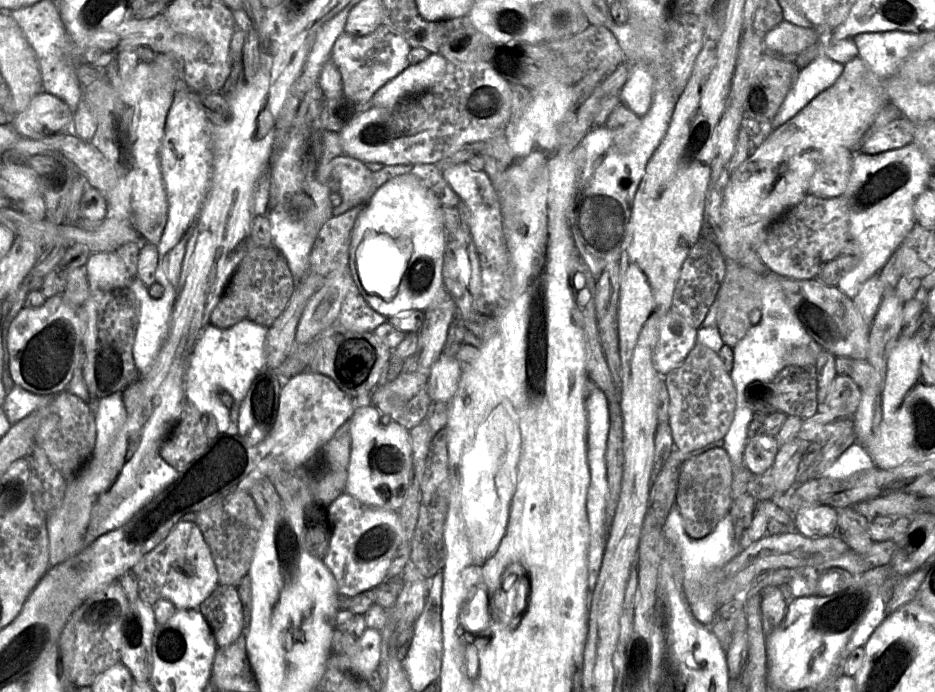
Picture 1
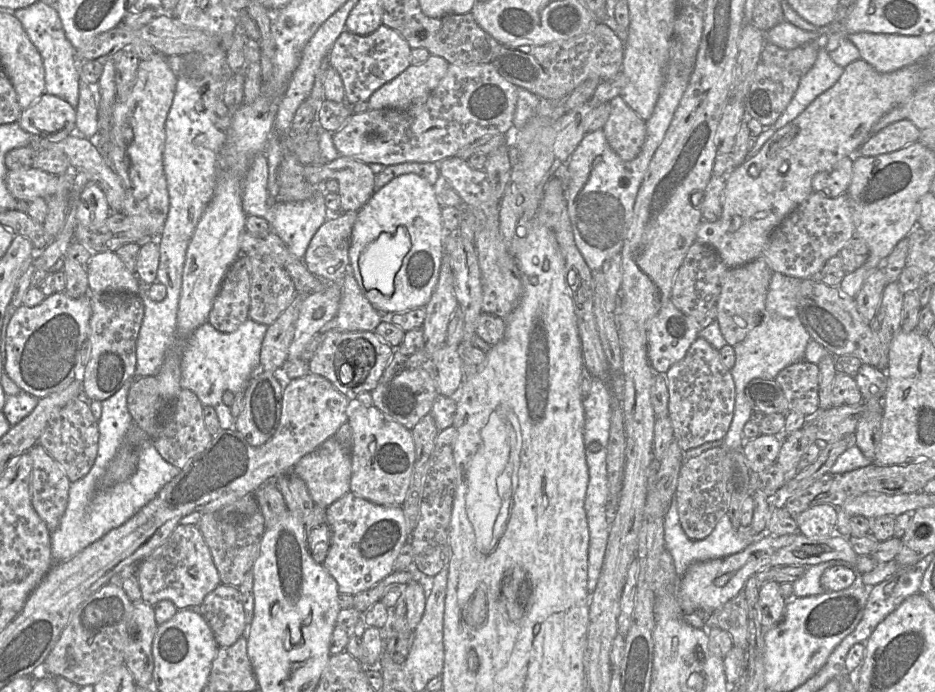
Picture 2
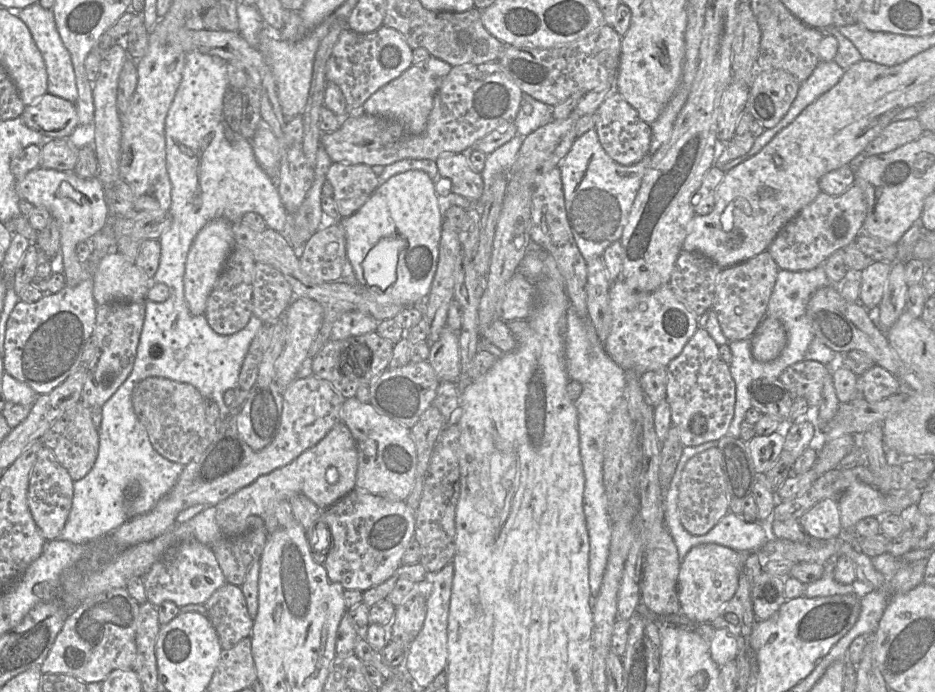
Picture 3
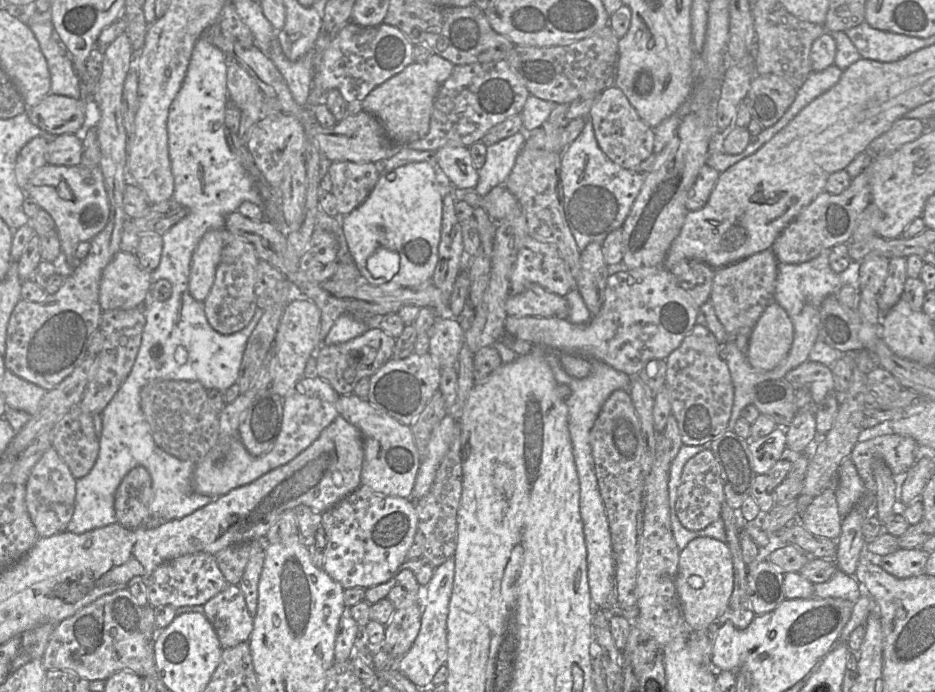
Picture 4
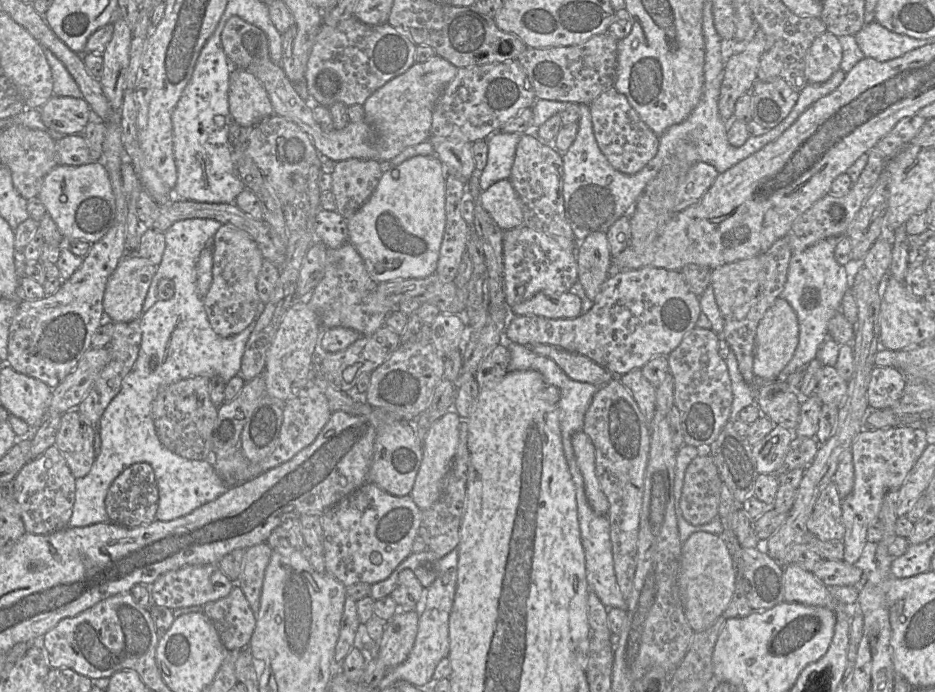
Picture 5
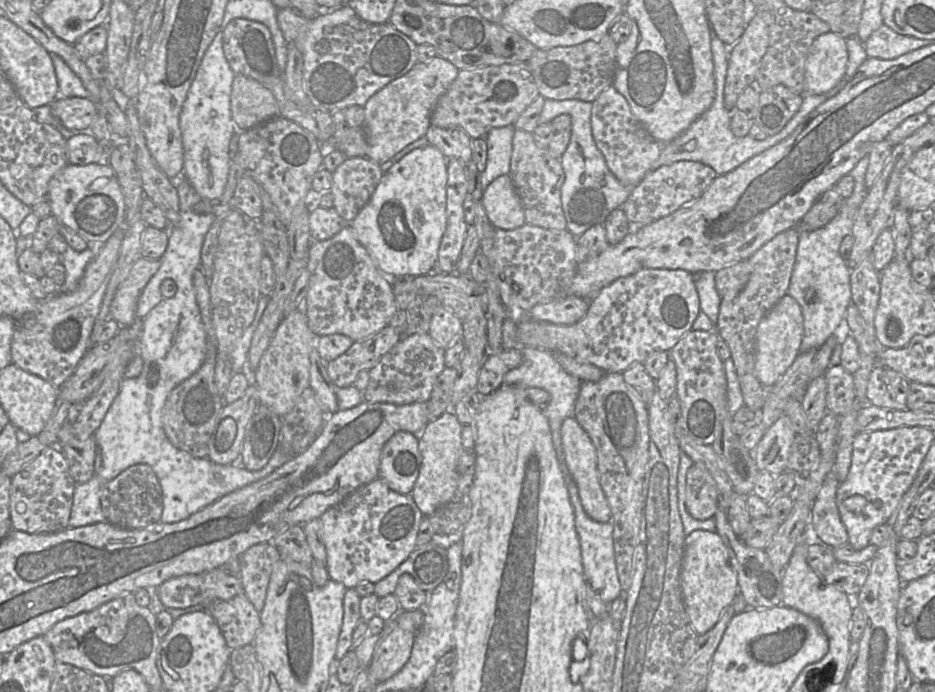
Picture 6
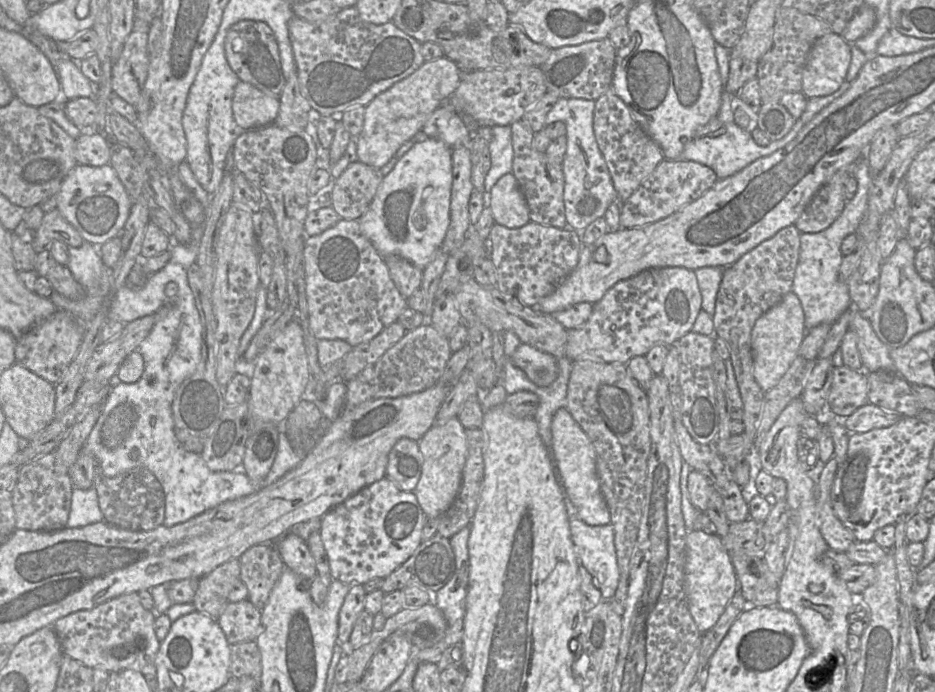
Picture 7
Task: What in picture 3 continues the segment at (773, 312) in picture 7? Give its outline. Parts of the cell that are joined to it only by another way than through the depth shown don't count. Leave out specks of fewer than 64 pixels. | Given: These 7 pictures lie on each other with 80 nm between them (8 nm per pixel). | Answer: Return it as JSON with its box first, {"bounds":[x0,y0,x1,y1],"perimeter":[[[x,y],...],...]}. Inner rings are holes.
{"bounds":[751,316,787,362],"perimeter":[[[765,316],[751,337],[752,356],[759,362],[776,359],[787,343],[784,325],[776,318]]]}

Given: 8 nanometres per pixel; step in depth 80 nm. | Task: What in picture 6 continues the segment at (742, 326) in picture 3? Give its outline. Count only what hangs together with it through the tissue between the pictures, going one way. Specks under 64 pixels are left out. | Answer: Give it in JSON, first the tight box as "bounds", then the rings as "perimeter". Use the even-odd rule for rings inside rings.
{"bounds":[715,260,752,301],"perimeter":[[[742,260],[725,266],[715,272],[715,284],[721,299],[731,301],[746,286],[752,272],[749,260]]]}

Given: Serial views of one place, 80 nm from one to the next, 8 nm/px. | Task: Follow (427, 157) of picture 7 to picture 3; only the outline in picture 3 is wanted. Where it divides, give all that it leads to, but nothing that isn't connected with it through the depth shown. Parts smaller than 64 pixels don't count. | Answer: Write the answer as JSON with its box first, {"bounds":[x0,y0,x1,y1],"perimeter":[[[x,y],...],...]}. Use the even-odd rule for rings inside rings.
{"bounds":[340,170,444,307],"perimeter":[[[409,170],[396,174],[383,184],[378,185],[369,199],[357,212],[349,217],[340,219],[346,232],[347,259],[352,265],[356,277],[356,284],[358,284],[361,289],[375,294],[375,299],[381,304],[395,304],[403,307],[422,304],[430,292],[432,281],[437,270],[443,221],[444,206],[436,194],[433,180],[427,173],[421,170]]]}

